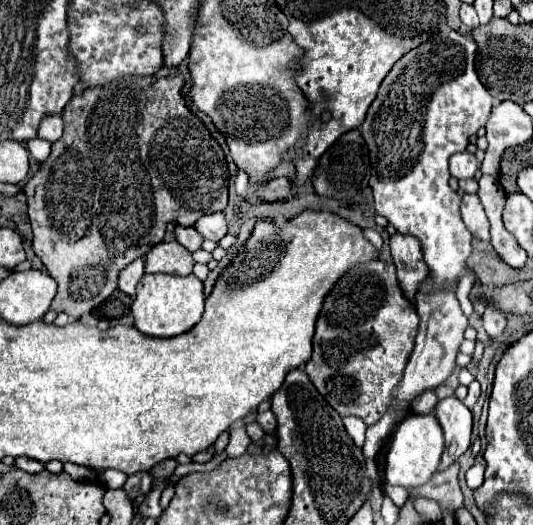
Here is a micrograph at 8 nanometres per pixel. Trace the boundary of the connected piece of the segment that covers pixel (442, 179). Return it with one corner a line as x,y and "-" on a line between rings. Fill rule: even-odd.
456,30
440,32
410,50
410,54
402,56
394,64
394,70
390,70
386,82
382,82
380,92
368,110
364,124
360,126
370,150
370,188
374,194
376,212
386,216
400,234
416,236
422,242
424,260
438,288
446,288
450,282
466,274
466,258
472,250
472,234
460,218
460,194
448,186
448,160
452,154
466,150
468,138
486,124
494,104
494,98
476,74
474,54
476,42

